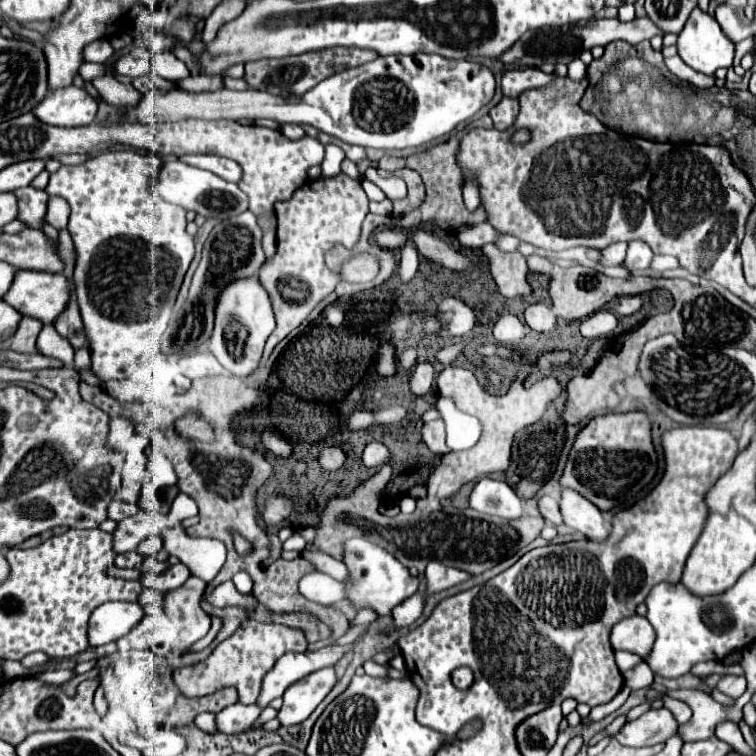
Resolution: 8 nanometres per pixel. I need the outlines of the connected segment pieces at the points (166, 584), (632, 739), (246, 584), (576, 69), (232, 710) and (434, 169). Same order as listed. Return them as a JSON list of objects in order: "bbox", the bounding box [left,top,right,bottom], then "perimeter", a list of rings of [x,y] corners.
[{"bbox":[156,563,190,593],"perimeter":[[[176,563],[172,565],[166,573],[162,573],[156,581],[156,589],[166,593],[166,591],[172,591],[176,587],[182,587],[184,581],[190,577],[190,569],[184,565],[184,563]]]},{"bbox":[614,709,676,747],"perimeter":[[[650,709],[644,715],[640,715],[634,721],[628,721],[622,731],[618,731],[614,737],[620,745],[626,747],[650,747],[658,743],[666,743],[676,733],[676,719],[672,713],[662,709]]]},{"bbox":[232,571,252,593],"perimeter":[[[242,571],[242,573],[236,573],[232,581],[234,581],[234,585],[236,585],[236,589],[238,589],[240,593],[248,593],[248,591],[252,589],[252,579],[250,579],[248,573],[244,573],[244,571]]]},{"bbox":[568,59,586,81],"perimeter":[[[574,59],[568,63],[568,77],[572,81],[582,81],[584,75],[586,75],[586,65],[580,59]]]},{"bbox":[216,703,262,733],"perimeter":[[[234,703],[230,707],[226,707],[224,711],[220,711],[216,715],[216,723],[218,723],[218,731],[222,733],[242,733],[254,727],[254,723],[258,721],[262,709],[258,709],[258,705],[242,705],[242,703]]]},{"bbox":[336,131,488,297],"perimeter":[[[464,131],[454,133],[454,135],[450,137],[450,141],[442,143],[442,145],[436,145],[436,147],[432,147],[430,151],[424,151],[424,153],[418,153],[418,155],[410,155],[410,157],[382,157],[382,159],[379,160],[379,168],[385,171],[386,167],[389,172],[399,170],[400,167],[410,167],[410,169],[418,171],[420,177],[422,177],[422,181],[424,181],[424,185],[426,185],[426,199],[424,199],[424,203],[422,203],[418,209],[414,209],[414,211],[410,211],[410,213],[406,213],[406,215],[402,215],[402,217],[398,217],[398,215],[390,215],[390,217],[380,215],[382,219],[376,219],[376,215],[372,215],[372,213],[366,217],[366,223],[364,223],[364,227],[362,227],[360,245],[354,249],[354,253],[358,253],[358,251],[370,251],[370,253],[374,253],[374,255],[380,259],[380,273],[378,273],[378,277],[376,277],[374,281],[370,281],[370,283],[366,283],[366,285],[340,283],[340,285],[336,287],[336,295],[338,295],[338,297],[352,297],[354,293],[360,293],[360,291],[364,291],[364,289],[370,289],[370,287],[374,287],[374,285],[382,285],[382,283],[388,281],[390,275],[394,273],[394,269],[396,269],[396,265],[398,265],[394,253],[392,253],[390,249],[384,249],[384,247],[380,247],[380,245],[372,245],[372,243],[370,243],[370,233],[374,231],[374,227],[378,227],[378,225],[388,225],[388,227],[400,227],[400,229],[404,229],[404,227],[414,227],[414,225],[418,225],[418,223],[422,223],[422,221],[434,219],[443,230],[447,230],[488,221],[486,211],[482,209],[482,205],[480,205],[476,211],[468,211],[464,205],[462,196],[462,169],[460,169],[460,165],[458,165],[458,149],[460,149],[460,139],[462,139],[462,137],[464,137]]]}]

